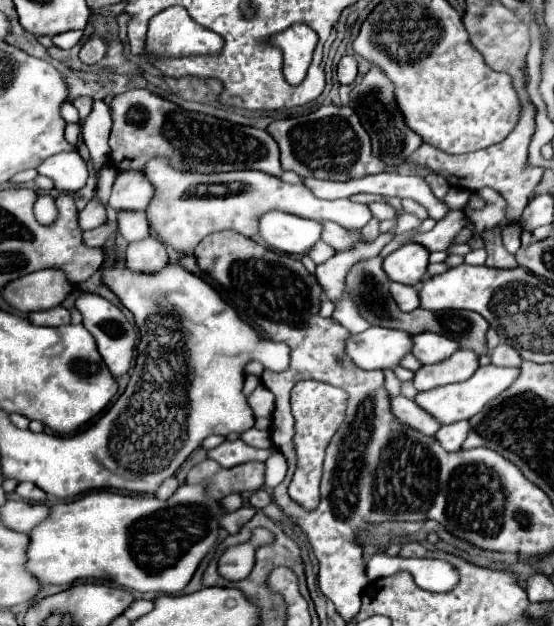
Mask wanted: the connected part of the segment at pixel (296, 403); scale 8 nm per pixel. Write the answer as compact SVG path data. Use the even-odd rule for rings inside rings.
M301 381L291 391L291 409L295 417L295 443L297 443L297 471L289 485L289 495L305 509L313 509L319 503L319 483L323 475L325 449L345 419L347 393L339 387L323 381Z

